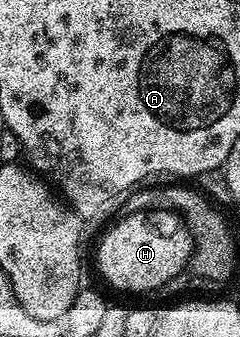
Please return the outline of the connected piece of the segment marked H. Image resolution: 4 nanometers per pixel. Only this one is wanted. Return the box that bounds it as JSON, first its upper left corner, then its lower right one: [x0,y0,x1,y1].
[97,211,193,291]

